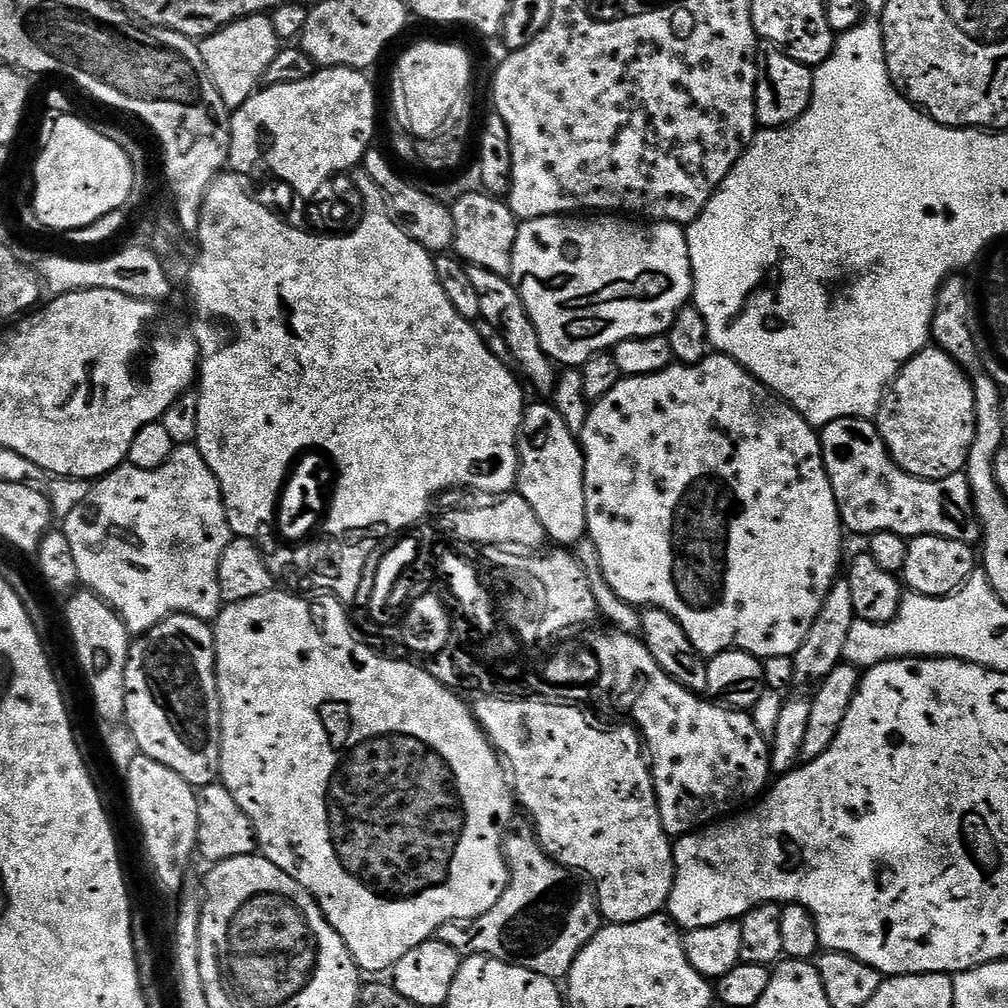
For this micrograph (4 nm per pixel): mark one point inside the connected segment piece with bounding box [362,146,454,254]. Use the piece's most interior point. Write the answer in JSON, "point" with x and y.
{"point":[429,221]}

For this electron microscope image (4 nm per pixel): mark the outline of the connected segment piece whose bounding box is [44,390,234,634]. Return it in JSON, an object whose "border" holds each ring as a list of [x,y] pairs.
{"border":[[[189,390],[175,400],[162,417],[162,423],[170,430],[172,440],[188,440],[188,444],[177,446],[162,466],[142,470],[125,462],[99,477],[92,485],[82,479],[57,477],[49,479],[48,486],[44,488],[53,517],[58,520],[65,518],[62,530],[66,534],[66,542],[70,542],[70,551],[74,553],[79,583],[87,591],[101,596],[119,614],[132,634],[148,632],[167,616],[178,614],[215,621],[222,607],[218,590],[218,562],[222,562],[222,554],[234,538],[226,518],[218,478],[214,478],[210,466],[206,466],[202,454],[192,443],[198,426],[197,393]]]}

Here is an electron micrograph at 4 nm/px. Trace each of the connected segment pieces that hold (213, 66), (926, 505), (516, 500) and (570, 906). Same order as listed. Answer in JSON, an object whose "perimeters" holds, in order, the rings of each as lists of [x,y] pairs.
{"perimeters":[[[[265,14],[236,20],[230,26],[199,41],[199,46],[202,62],[206,62],[206,70],[218,94],[222,94],[222,102],[226,102],[229,110],[235,110],[241,108],[261,87],[262,81],[268,75],[270,62],[274,62],[282,42],[278,34],[274,34],[271,15]]],[[[862,416],[838,418],[825,428],[819,429],[818,435],[822,446],[824,469],[830,478],[830,486],[834,490],[834,498],[840,511],[840,522],[849,533],[857,532],[858,535],[864,536],[863,538],[871,538],[879,532],[893,532],[905,538],[941,536],[954,538],[958,542],[966,542],[973,546],[981,543],[980,519],[964,472],[941,480],[923,480],[911,476],[896,465],[875,423]]],[[[505,494],[499,498],[493,499],[492,504],[484,504],[481,508],[456,508],[453,512],[448,512],[440,520],[440,528],[445,537],[454,540],[465,540],[477,546],[496,546],[492,544],[506,544],[502,546],[512,546],[508,544],[517,544],[520,550],[540,550],[545,547],[546,537],[542,522],[538,522],[538,514],[534,514],[530,502],[526,502],[526,498],[522,498],[518,494]]],[[[527,818],[513,819],[504,838],[504,860],[508,864],[509,878],[502,898],[498,898],[498,902],[494,902],[494,906],[490,906],[486,914],[482,914],[467,926],[456,922],[443,924],[436,931],[435,939],[446,942],[446,946],[453,948],[461,958],[489,956],[492,960],[534,970],[534,974],[542,974],[551,980],[563,981],[570,966],[574,966],[574,958],[578,958],[582,946],[586,946],[586,942],[590,942],[590,938],[594,938],[594,934],[602,926],[600,905],[596,903],[593,885],[577,878],[563,864],[544,852],[544,847],[536,839],[532,821]]]]}

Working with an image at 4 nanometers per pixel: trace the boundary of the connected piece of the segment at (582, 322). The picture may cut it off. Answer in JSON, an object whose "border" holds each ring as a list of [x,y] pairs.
{"border":[[[565,214],[526,220],[520,224],[518,238],[514,242],[514,266],[510,279],[516,285],[518,294],[534,322],[534,330],[538,330],[540,345],[546,355],[560,366],[583,366],[591,356],[607,353],[616,345],[626,342],[630,338],[662,336],[671,330],[676,315],[692,299],[692,267],[690,266],[688,233],[678,224],[637,222],[635,219],[625,218],[620,214],[592,214],[587,218],[580,214]]]}

